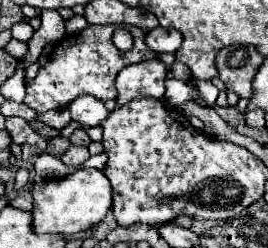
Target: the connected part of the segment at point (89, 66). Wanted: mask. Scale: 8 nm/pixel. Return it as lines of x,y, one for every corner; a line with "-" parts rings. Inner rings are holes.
107,24
107,26
91,26
65,36
61,42
55,44
55,50
45,66
39,68
37,76
27,82
27,96
25,104
33,108
37,114
47,110
59,110
65,108
75,96
79,94
91,94
99,100
115,98
115,76
117,72
127,66
141,60
158,59
157,52
151,52
145,44
145,32
133,26
127,26
127,30
133,34
133,48
129,52
119,52
113,44
113,32
119,26

